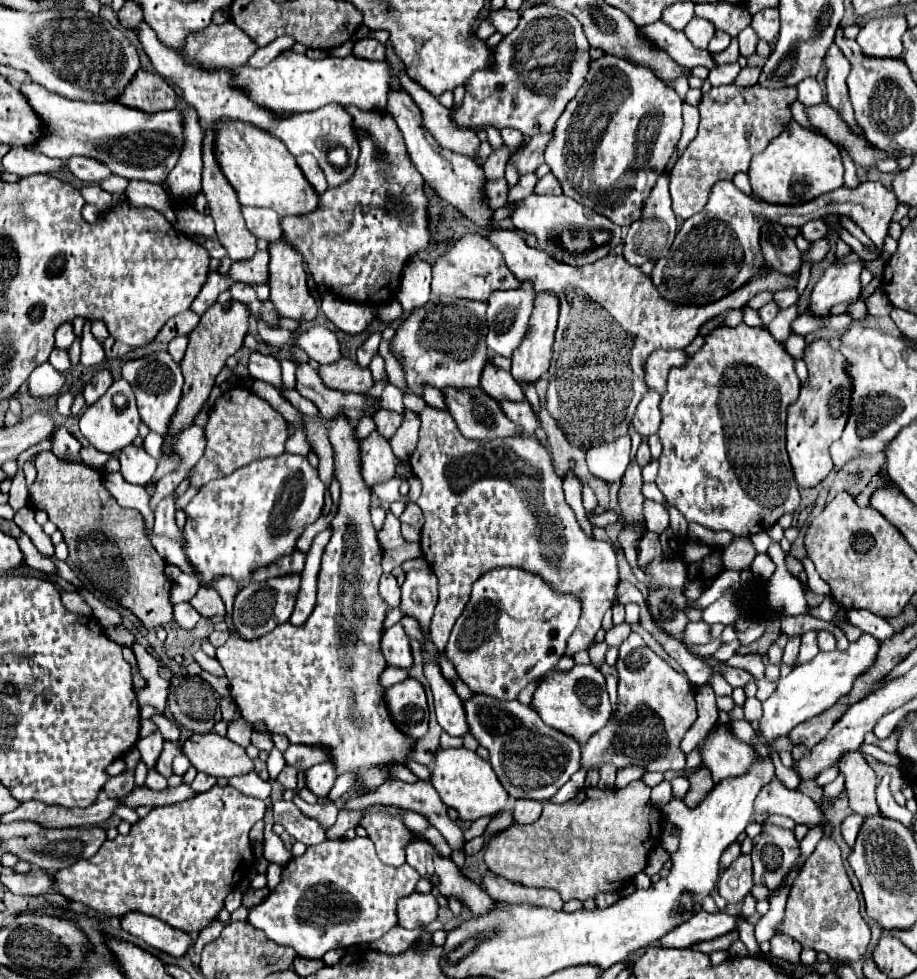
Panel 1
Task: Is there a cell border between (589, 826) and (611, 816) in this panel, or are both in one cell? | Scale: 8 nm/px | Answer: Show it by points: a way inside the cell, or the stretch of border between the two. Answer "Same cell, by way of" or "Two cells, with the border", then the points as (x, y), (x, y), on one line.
Same cell, by way of (600, 825)

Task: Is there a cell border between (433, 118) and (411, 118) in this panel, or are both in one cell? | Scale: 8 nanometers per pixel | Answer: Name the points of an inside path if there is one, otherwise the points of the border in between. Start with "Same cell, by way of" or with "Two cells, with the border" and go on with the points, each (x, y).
Two cells, with the border (402, 90), (410, 94), (416, 106), (420, 108), (426, 130), (432, 134), (434, 140), (442, 148), (447, 148), (452, 152), (475, 159)

